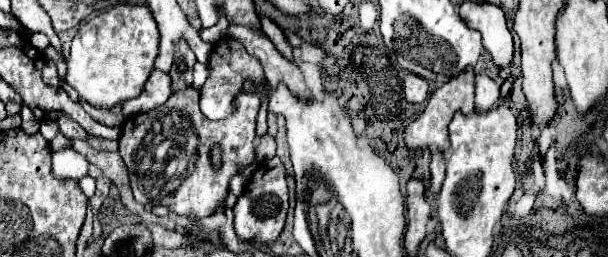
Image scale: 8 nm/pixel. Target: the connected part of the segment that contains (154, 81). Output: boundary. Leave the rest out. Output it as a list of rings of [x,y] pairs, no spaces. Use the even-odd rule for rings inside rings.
[[[154,69],[142,89],[142,93],[134,99],[128,99],[122,103],[122,113],[124,117],[132,117],[144,111],[150,111],[154,107],[160,107],[168,101],[168,97],[172,95],[170,89],[170,75],[168,73],[160,73],[158,69]]]

